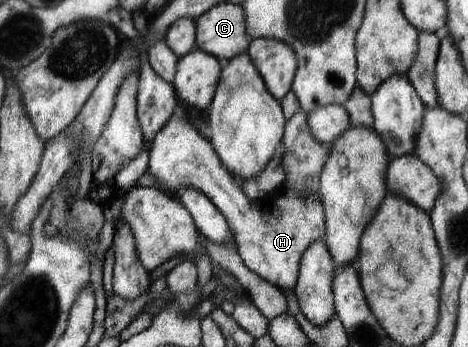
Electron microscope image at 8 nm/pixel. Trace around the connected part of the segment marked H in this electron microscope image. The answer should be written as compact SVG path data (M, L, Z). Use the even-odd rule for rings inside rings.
M180 113L170 116L168 122L156 133L149 147L149 165L147 169L162 185L158 188L164 192L176 191L180 194L184 187L197 188L209 197L223 213L227 223L234 232L234 242L243 263L260 278L277 286L282 292L294 291L298 286L300 261L303 252L314 242L323 241L325 235L325 212L320 198L313 193L304 197L290 185L267 193L263 200L251 200L227 168L221 163L213 144L199 131L197 126Z

